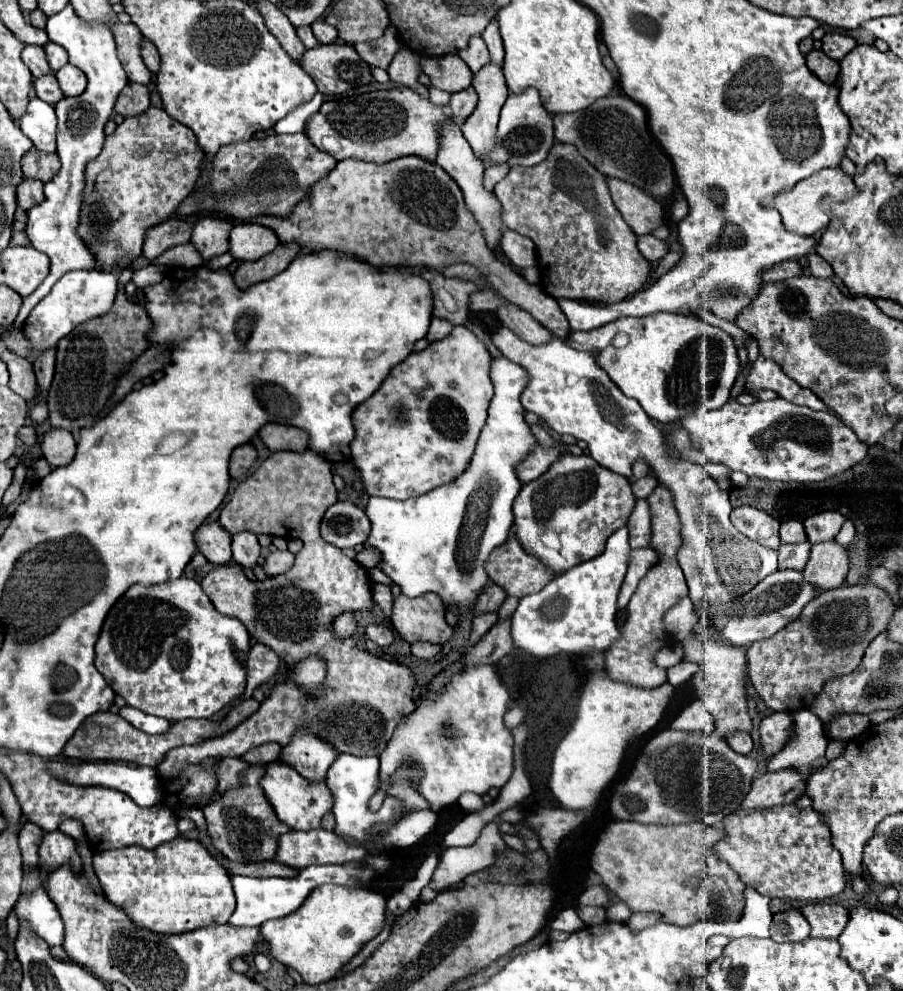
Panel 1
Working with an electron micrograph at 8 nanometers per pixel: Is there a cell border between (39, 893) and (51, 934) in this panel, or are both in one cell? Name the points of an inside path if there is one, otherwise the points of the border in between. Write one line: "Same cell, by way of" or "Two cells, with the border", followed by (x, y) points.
Same cell, by way of (50, 930)

